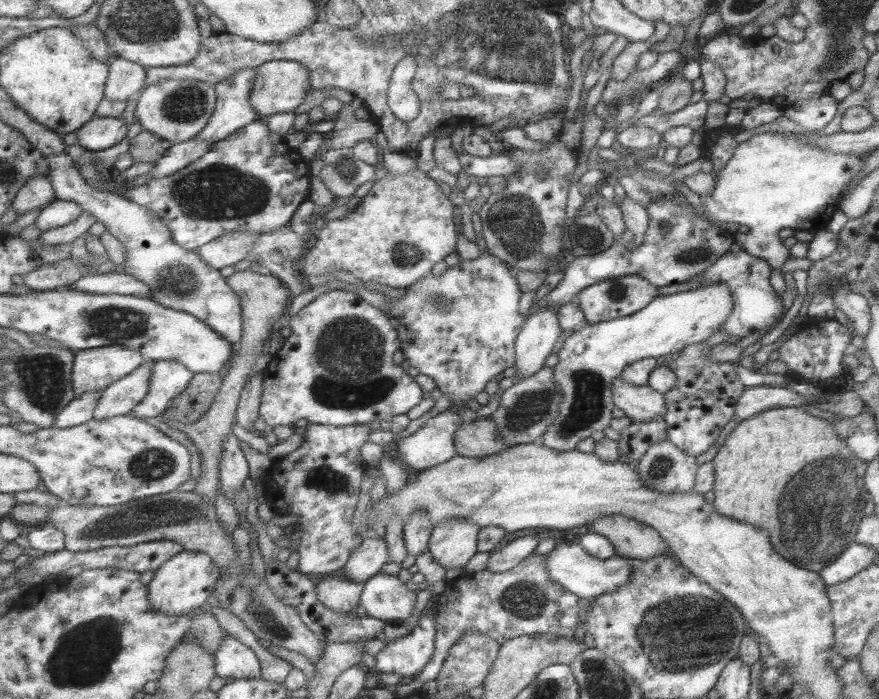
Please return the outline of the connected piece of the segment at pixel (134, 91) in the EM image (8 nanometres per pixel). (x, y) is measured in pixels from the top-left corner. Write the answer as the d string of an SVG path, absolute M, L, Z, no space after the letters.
M120 56L110 62L112 72L108 79L106 98L132 100L138 98L148 84L148 67Z

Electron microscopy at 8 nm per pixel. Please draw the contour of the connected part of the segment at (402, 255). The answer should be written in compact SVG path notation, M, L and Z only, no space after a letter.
M418 169L406 174L395 175L387 172L386 176L379 181L376 181L369 194L365 197L365 201L361 206L351 214L344 216L338 220L334 220L327 223L325 229L321 232L318 241L312 245L312 249L305 255L306 265L303 271L303 277L309 278L320 275L331 275L337 271L348 271L358 279L366 283L375 282L382 285L394 287L396 289L407 289L414 284L417 284L422 278L431 276L434 272L434 266L442 260L446 260L454 252L457 252L459 248L459 241L461 235L459 234L459 228L457 227L457 220L455 219L455 205L450 200L450 195L446 194L444 190L438 184L438 180L430 178L430 174L424 170Z

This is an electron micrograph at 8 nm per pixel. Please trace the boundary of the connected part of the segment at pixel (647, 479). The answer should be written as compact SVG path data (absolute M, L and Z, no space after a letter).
M666 439L648 447L637 472L646 489L676 494L693 490L698 467L696 456L686 454Z

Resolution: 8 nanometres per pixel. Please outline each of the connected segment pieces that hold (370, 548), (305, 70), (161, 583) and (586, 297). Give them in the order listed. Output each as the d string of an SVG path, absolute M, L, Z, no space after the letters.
M368 536L360 548L354 551L348 565L341 574L354 582L368 582L382 572L382 568L391 562L392 552L387 538Z
M272 60L258 68L258 79L252 91L252 104L261 116L268 118L278 113L295 112L304 105L312 90L312 70L306 64L295 60Z
M184 550L156 572L149 585L152 606L168 616L186 616L206 605L222 578L220 565L207 552Z
M636 274L602 280L580 291L580 308L588 323L597 323L622 318L638 313L654 297L660 295L659 288Z

